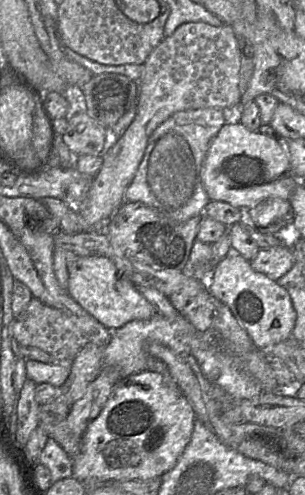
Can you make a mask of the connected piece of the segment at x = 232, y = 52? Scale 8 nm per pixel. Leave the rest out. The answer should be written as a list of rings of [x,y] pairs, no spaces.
[[[191,22],[180,25],[174,33],[165,37],[161,43],[150,53],[146,61],[143,63],[144,70],[141,76],[141,79],[136,82],[138,85],[138,99],[137,99],[137,113],[130,124],[130,126],[126,129],[126,131],[118,138],[115,144],[107,151],[103,152],[103,163],[100,170],[93,177],[90,189],[84,198],[84,200],[79,205],[74,205],[78,207],[78,211],[83,219],[88,224],[88,229],[102,229],[105,222],[114,214],[114,212],[120,207],[120,205],[124,202],[124,193],[129,184],[132,182],[134,175],[137,171],[137,168],[143,158],[148,139],[153,131],[164,121],[166,121],[169,117],[171,117],[174,113],[189,109],[200,109],[200,108],[230,108],[235,106],[240,98],[240,69],[241,69],[241,52],[239,48],[238,39],[234,33],[233,27],[231,25],[224,24],[220,27],[215,27],[203,22]]]

